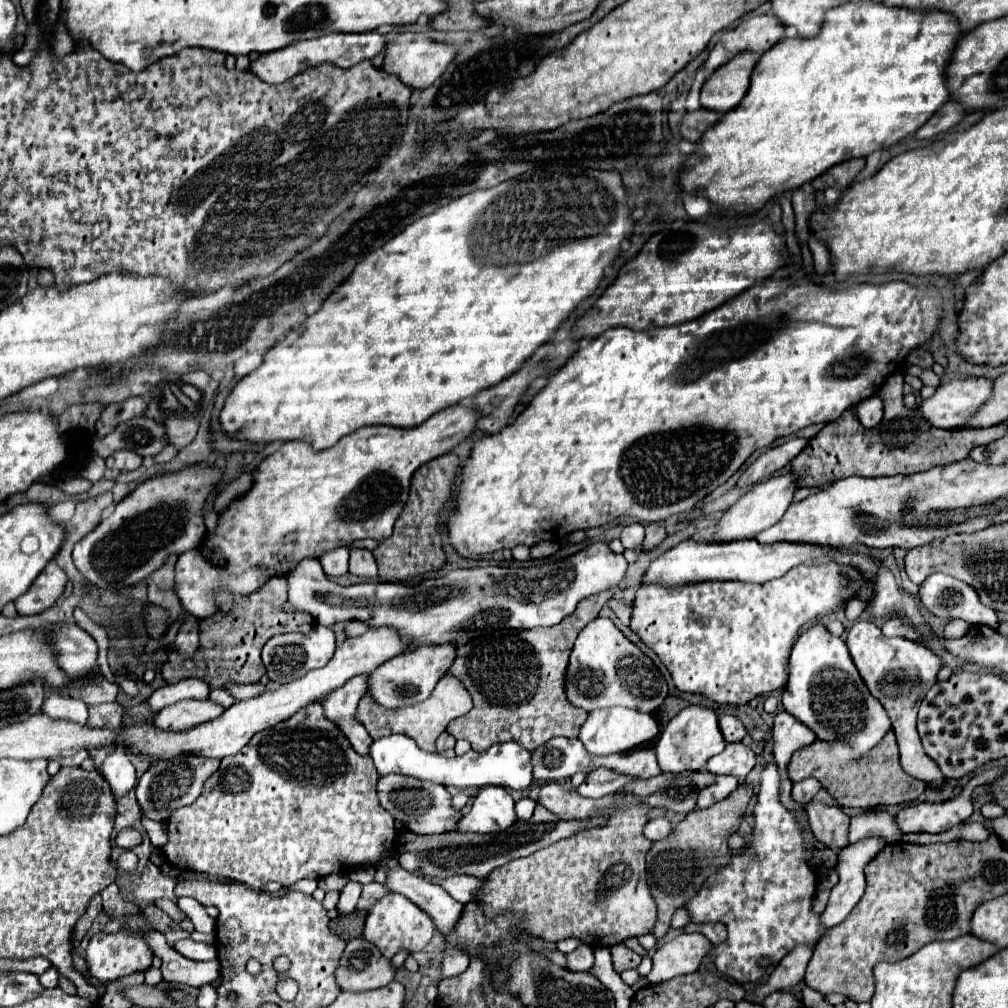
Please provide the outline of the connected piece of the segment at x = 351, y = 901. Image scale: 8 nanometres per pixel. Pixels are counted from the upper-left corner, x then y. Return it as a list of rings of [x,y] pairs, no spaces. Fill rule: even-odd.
[[[349,880],[349,882],[345,884],[345,888],[341,890],[341,898],[339,898],[337,910],[343,912],[343,914],[353,912],[355,906],[357,906],[357,900],[359,900],[359,896],[361,896],[361,888],[363,888],[363,884]]]

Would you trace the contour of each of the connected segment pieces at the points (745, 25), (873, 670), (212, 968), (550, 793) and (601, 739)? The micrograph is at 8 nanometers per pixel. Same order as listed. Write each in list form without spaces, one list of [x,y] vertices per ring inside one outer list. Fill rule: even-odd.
[[[751,16],[741,22],[737,28],[723,32],[721,40],[711,48],[703,68],[705,78],[709,78],[719,66],[729,62],[735,54],[743,50],[753,50],[765,54],[785,36],[785,28],[773,16]]]
[[[859,620],[855,622],[849,632],[847,632],[847,648],[849,654],[861,674],[861,678],[867,682],[867,688],[871,694],[883,704],[887,714],[891,716],[893,730],[899,742],[901,750],[901,766],[907,774],[933,784],[941,786],[943,784],[943,774],[935,766],[935,762],[925,754],[915,722],[917,722],[917,710],[919,702],[927,694],[927,690],[937,682],[937,672],[941,668],[941,660],[927,650],[923,644],[917,644],[907,638],[887,638],[875,624],[867,624],[869,620]]]
[[[151,932],[145,936],[151,950],[163,960],[161,972],[163,980],[167,982],[181,982],[187,986],[203,986],[203,984],[213,984],[219,978],[219,962],[209,960],[209,962],[197,962],[183,958],[177,950],[173,950],[165,936],[161,932]]]
[[[559,782],[543,784],[537,802],[567,822],[585,822],[593,812],[609,812],[609,816],[601,826],[579,830],[529,858],[495,868],[475,898],[483,906],[485,918],[495,920],[507,912],[519,914],[523,916],[519,926],[545,942],[579,938],[593,948],[609,948],[627,938],[649,934],[657,916],[645,878],[645,856],[653,842],[645,838],[643,828],[651,808],[635,794],[615,792],[591,800]]]
[[[615,706],[615,708],[599,708],[599,710],[589,712],[587,720],[583,722],[579,730],[579,740],[583,742],[591,758],[597,758],[597,756],[607,756],[607,754],[627,752],[635,746],[655,740],[657,734],[659,734],[659,724],[651,714],[641,714],[637,710]]]

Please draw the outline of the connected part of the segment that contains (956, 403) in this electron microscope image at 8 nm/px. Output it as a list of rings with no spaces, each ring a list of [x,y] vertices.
[[[963,378],[937,386],[937,392],[919,404],[921,416],[935,428],[961,428],[991,396],[991,380]]]

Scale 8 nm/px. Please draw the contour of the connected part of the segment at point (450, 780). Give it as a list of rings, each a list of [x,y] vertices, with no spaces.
[[[391,734],[387,738],[377,738],[371,742],[369,750],[373,764],[381,776],[385,774],[403,774],[413,776],[417,780],[427,780],[443,786],[455,786],[455,788],[469,788],[469,786],[485,786],[485,784],[499,784],[511,790],[525,790],[533,782],[531,774],[531,752],[521,748],[517,742],[503,742],[495,744],[485,752],[467,752],[463,756],[445,758],[439,752],[425,752],[417,746],[415,740],[403,736],[403,734]]]

